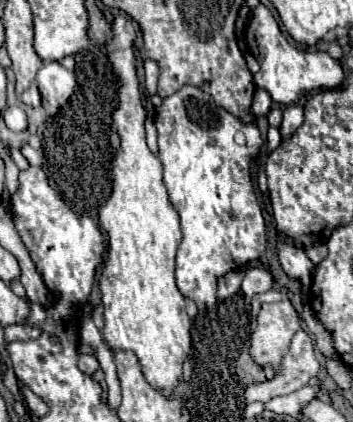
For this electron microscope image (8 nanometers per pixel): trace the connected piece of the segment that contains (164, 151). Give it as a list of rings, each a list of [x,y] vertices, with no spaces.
[[[182,86],[176,94],[168,96],[162,100],[162,104],[158,106],[156,110],[156,128],[158,128],[158,158],[164,166],[164,184],[168,188],[168,198],[172,202],[172,206],[178,210],[180,214],[180,228],[182,228],[182,242],[178,246],[178,258],[176,258],[176,284],[180,288],[180,292],[184,296],[190,296],[198,308],[206,308],[206,306],[212,306],[216,304],[216,282],[220,276],[224,276],[226,272],[234,270],[236,265],[238,267],[244,266],[250,261],[260,258],[260,252],[266,250],[266,228],[264,228],[264,216],[262,216],[262,210],[256,202],[256,196],[254,196],[254,190],[252,190],[252,182],[250,182],[250,162],[258,156],[260,148],[264,146],[264,140],[260,136],[260,130],[256,126],[248,126],[248,124],[242,124],[238,118],[234,118],[232,114],[228,114],[224,108],[216,106],[212,102],[212,96],[196,86]]]

